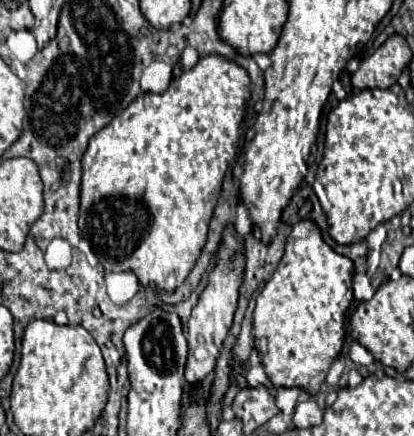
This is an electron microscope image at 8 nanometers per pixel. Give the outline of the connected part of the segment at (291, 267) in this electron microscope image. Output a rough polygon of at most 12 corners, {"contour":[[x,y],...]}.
{"contour":[[294,225],[254,309],[274,387],[320,391],[346,335],[352,259]]}

